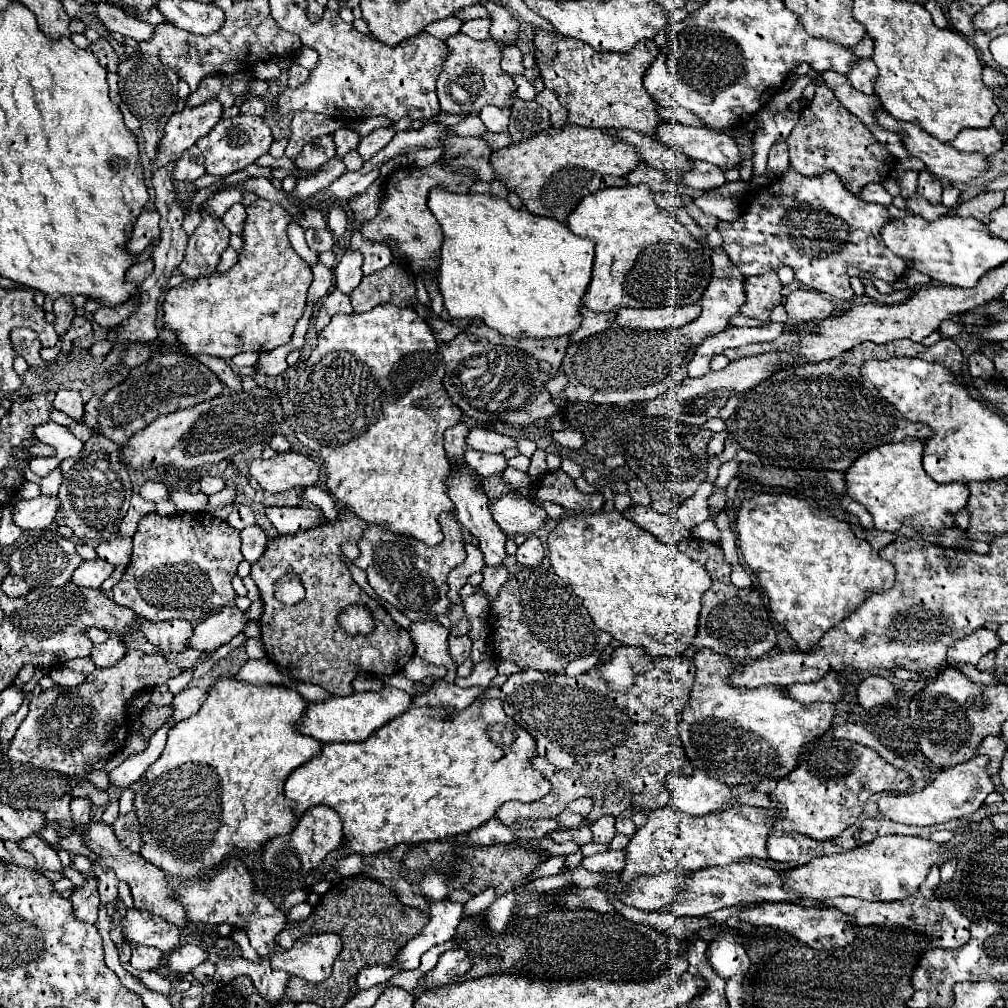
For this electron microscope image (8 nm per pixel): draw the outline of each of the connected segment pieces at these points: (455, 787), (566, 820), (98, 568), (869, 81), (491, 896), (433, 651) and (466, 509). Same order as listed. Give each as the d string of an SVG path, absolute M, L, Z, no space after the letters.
M493 699L491 701L483 701L483 703L475 701L467 709L459 711L457 715L453 715L451 719L445 719L445 717L447 717L447 713L441 711L441 709L433 709L433 707L419 707L417 709L417 707L411 707L409 711L405 711L405 715L399 715L397 719L393 719L387 725L379 727L373 735L369 735L361 743L327 743L323 747L321 755L317 755L307 765L301 765L299 769L295 769L289 775L289 779L285 781L285 797L289 801L293 801L293 813L297 817L301 817L305 811L309 811L315 805L327 805L327 807L335 809L339 813L341 821L343 821L343 833L345 833L343 845L337 849L337 855L347 859L353 853L371 855L371 853L393 849L393 847L397 847L401 843L413 845L413 843L421 843L421 841L443 841L445 837L455 837L455 835L461 835L461 833L469 833L469 831L481 827L483 823L487 823L495 815L497 807L501 807L503 803L507 803L507 801L529 803L529 801L537 801L537 799L545 797L551 791L551 783L539 771L533 771L533 767L529 763L529 759L535 755L535 749L537 749L535 747L535 739L525 729L521 729L513 719L509 719L505 715L501 703L495 703Z
M569 811L561 813L561 815L557 817L557 821L559 821L559 825L565 827L565 829L573 829L573 827L581 827L581 825L583 825L583 817L581 817L581 815L575 815L575 813L569 813Z
M93 559L93 561L83 561L75 573L73 573L73 583L79 587L101 587L101 583L113 573L113 565L103 561L103 559Z
M857 59L847 73L851 85L863 93L873 93L873 83L877 77L877 65L871 59Z
M487 887L487 891L471 897L467 903L465 903L465 911L463 911L463 917L471 917L471 915L477 915L477 913L485 913L485 909L497 899L495 895L495 887Z
M426 621L413 623L409 633L415 645L415 654L427 662L446 667L445 681L455 683L457 664L448 650L449 630L436 622Z
M469 467L463 469L463 471L453 469L453 473L451 473L449 479L447 479L447 485L449 485L449 491L447 491L447 493L449 493L451 501L455 503L457 521L459 521L465 529L469 529L469 533L471 533L473 537L479 539L479 547L481 547L481 551L483 551L483 555L485 555L485 563L487 563L489 567L501 567L503 561L507 559L507 551L505 551L505 539L507 539L507 535L505 535L497 525L493 525L493 519L491 519L491 515L489 515L489 511L487 511L489 499L487 499L487 495L481 495L481 493L475 489L473 471L471 471Z

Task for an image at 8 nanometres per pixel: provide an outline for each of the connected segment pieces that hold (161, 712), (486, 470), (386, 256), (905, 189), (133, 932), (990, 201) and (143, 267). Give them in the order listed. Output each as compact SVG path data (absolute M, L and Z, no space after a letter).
M145 707L143 709L143 735L151 737L171 715L171 707Z
M469 449L465 453L465 461L479 477L497 475L497 473L505 471L505 467L507 467L507 461L503 455L489 455L489 453L481 453L475 449Z
M355 229L351 233L351 247L349 249L363 255L363 267L361 267L363 275L373 275L379 269L385 269L393 261L389 245L379 243L379 241L369 241L361 233L361 229Z
M905 171L897 177L897 183L901 185L901 195L903 197L913 197L915 187L917 187L917 171Z
M129 909L121 919L121 927L127 941L151 945L161 949L163 953L169 953L179 945L179 929L173 923L147 911Z
M987 191L969 201L961 201L955 213L959 217L975 217L981 223L989 223L989 213L1003 205L1003 191Z
M149 259L147 263L139 263L139 265L133 265L129 271L127 271L127 281L133 281L137 285L141 285L153 271L153 261Z

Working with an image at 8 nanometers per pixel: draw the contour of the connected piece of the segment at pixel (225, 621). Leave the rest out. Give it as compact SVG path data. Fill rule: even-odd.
M221 607L217 613L203 619L189 639L189 649L213 653L217 647L229 643L237 633L245 629L243 611L237 607Z

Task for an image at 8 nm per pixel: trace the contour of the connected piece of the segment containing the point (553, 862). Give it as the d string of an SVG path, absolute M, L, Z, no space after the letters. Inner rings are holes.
M557 855L557 857L549 857L547 861L543 861L533 873L531 873L531 881L543 877L543 875L555 875L565 867L565 857Z

